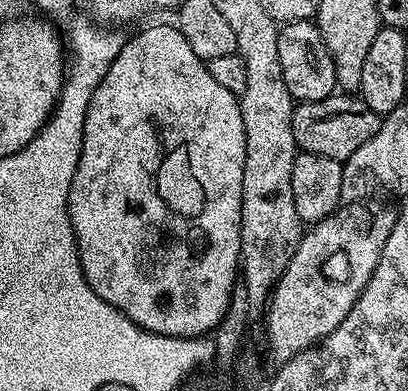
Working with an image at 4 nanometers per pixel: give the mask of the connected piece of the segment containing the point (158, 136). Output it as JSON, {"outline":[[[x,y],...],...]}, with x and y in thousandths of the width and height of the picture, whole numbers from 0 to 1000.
{"outline":[[[390,59],[382,69],[360,69],[353,79],[341,79],[331,92],[314,97],[301,113],[297,136],[287,136],[287,146],[267,166],[267,187],[257,187],[257,197],[248,197],[248,217],[238,217],[238,228],[228,238],[228,248],[218,258],[218,279],[208,289],[208,330],[203,332],[203,379],[199,381],[199,402],[189,412],[189,442],[179,442],[179,463],[169,483],[169,504],[164,506],[164,542],[174,558],[179,575],[179,596],[184,598],[184,624],[194,639],[194,668],[203,703],[213,714],[213,724],[228,739],[228,749],[238,749],[238,760],[248,760],[257,770],[267,770],[267,780],[277,780],[297,801],[306,801],[306,811],[316,811],[324,821],[350,836],[360,847],[373,847],[387,857],[412,857],[414,862],[453,862],[456,867],[483,867],[505,859],[510,852],[525,849],[534,829],[547,816],[569,783],[566,742],[581,734],[581,696],[588,691],[586,639],[591,637],[591,483],[596,481],[596,425],[600,422],[600,320],[591,299],[591,279],[586,276],[586,246],[561,238],[561,228],[547,225],[539,212],[522,199],[522,187],[512,187],[502,153],[483,146],[483,136],[473,136],[463,105],[453,105],[453,95],[441,84],[436,66],[409,59]]]}

